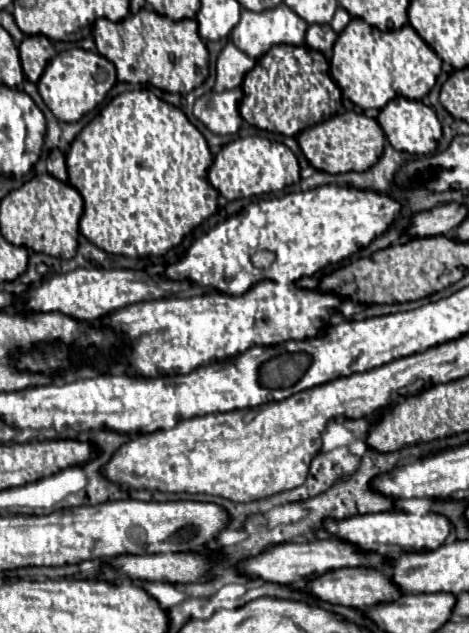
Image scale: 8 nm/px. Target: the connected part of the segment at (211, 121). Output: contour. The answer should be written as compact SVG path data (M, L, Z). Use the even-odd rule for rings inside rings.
M242 88L224 90L224 92L208 92L196 100L194 116L214 134L236 134L240 130L240 124L242 124L242 116L238 110L240 100L242 100Z

